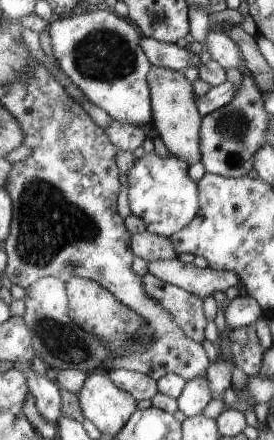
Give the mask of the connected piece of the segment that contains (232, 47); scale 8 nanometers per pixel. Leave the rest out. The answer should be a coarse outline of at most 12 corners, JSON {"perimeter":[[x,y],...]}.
{"perimeter":[[211,29],[204,49],[228,68],[245,63],[241,47],[222,29]]}

